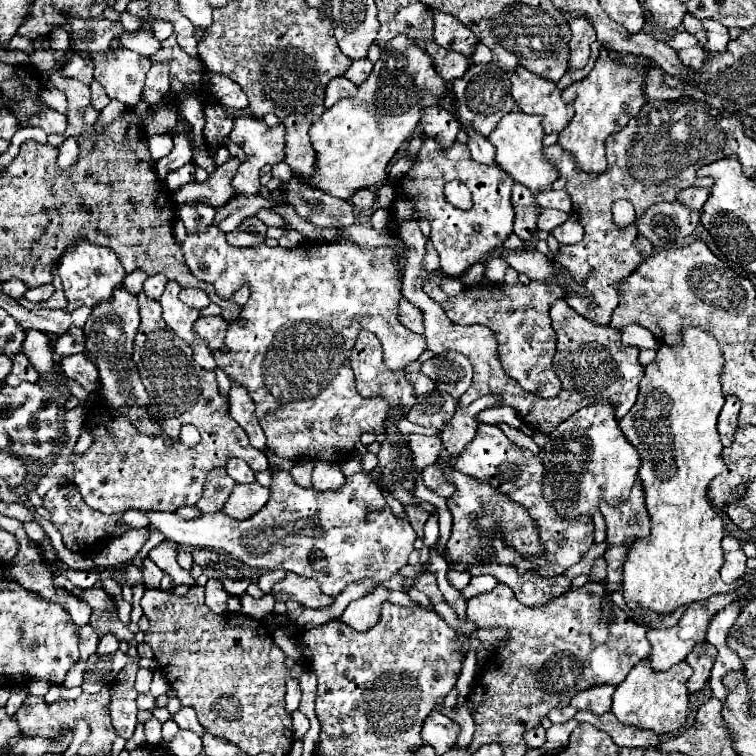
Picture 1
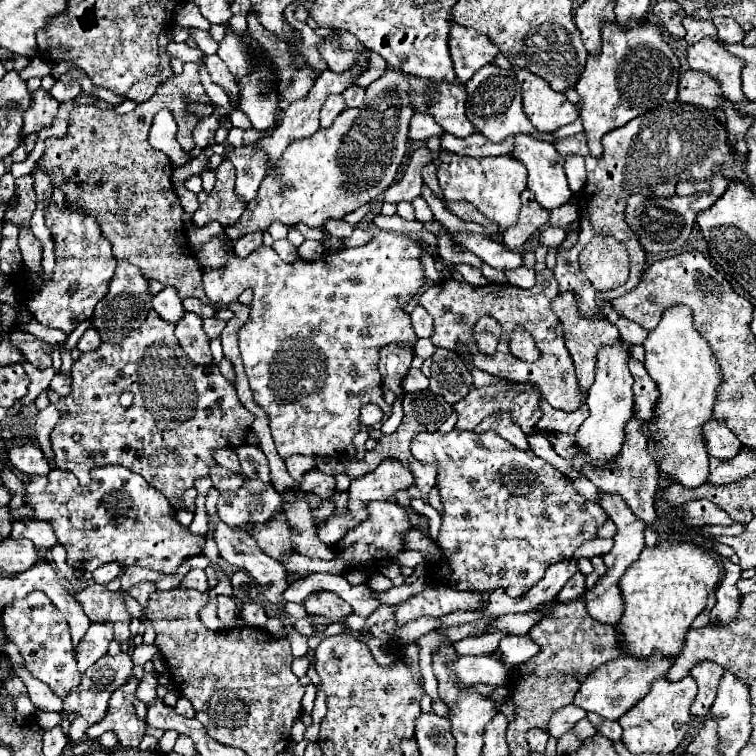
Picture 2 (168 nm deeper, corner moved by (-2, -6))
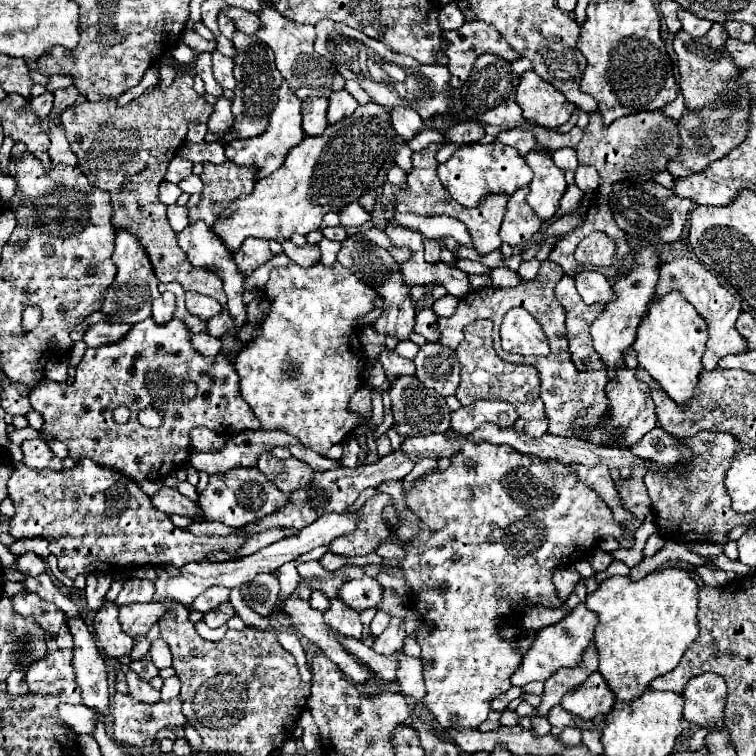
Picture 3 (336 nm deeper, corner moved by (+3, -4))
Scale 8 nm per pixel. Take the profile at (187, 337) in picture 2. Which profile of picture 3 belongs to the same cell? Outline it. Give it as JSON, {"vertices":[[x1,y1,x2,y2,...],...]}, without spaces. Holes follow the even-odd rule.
{"vertices":[[192,334,192,344,202,356,216,356,222,352,222,340,210,334]]}

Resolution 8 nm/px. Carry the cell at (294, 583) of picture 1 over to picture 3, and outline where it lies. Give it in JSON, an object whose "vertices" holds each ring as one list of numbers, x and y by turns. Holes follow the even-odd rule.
{"vertices":[[332,600,330,610,324,612,324,622,344,638,356,638,356,640,362,638,360,614,342,600]]}

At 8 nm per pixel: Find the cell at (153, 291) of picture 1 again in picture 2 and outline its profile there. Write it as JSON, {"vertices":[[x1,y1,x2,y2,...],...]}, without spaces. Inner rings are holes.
{"vertices":[[165,286,159,294,155,294,151,298,151,304,153,304,153,310,167,322,177,322,185,312,181,298,177,296,177,290,173,286]]}

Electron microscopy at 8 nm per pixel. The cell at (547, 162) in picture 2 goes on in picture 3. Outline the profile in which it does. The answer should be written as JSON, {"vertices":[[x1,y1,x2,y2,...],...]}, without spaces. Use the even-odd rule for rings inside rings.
{"vertices":[[530,152,526,154,526,162,534,172,526,202,540,220,550,220,560,208,560,198,566,192,564,172,546,152]]}

